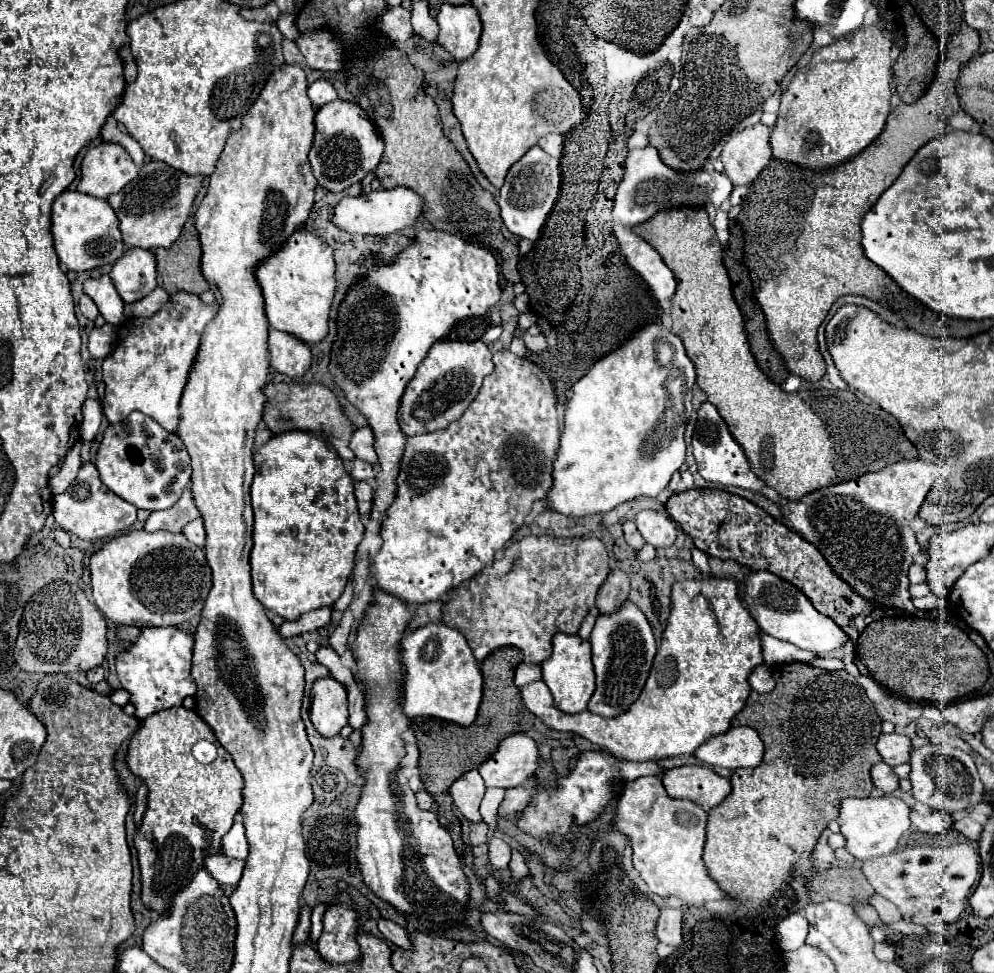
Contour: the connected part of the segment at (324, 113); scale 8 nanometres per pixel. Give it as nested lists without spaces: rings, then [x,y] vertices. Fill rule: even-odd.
[[[337,99],[315,111],[315,141],[309,153],[309,163],[317,183],[327,191],[339,193],[353,183],[363,181],[363,177],[379,165],[383,147],[377,127],[357,103]]]

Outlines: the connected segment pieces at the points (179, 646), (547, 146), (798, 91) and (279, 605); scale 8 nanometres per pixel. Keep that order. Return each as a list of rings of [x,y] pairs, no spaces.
[[[143,627],[139,637],[127,651],[127,687],[129,703],[135,705],[135,715],[145,719],[161,709],[183,705],[185,697],[195,697],[195,679],[191,675],[193,633],[179,627]]]
[[[549,133],[539,139],[539,147],[545,149],[549,155],[559,157],[563,153],[563,141],[565,141],[563,133]]]
[[[859,29],[843,39],[837,39],[833,45],[817,51],[813,55],[811,65],[799,69],[789,83],[787,93],[781,97],[777,125],[771,133],[773,157],[785,163],[795,163],[813,173],[825,171],[829,167],[837,167],[847,159],[859,155],[865,147],[869,147],[883,131],[887,115],[891,111],[891,57],[889,57],[891,41],[883,37],[881,29]]]
[[[287,431],[273,435],[255,453],[255,469],[259,469],[251,483],[251,505],[255,513],[251,577],[255,597],[265,609],[275,611],[285,621],[299,619],[303,613],[319,607],[331,607],[347,585],[357,545],[365,533],[353,495],[353,479],[345,471],[341,457],[327,441],[311,431]]]

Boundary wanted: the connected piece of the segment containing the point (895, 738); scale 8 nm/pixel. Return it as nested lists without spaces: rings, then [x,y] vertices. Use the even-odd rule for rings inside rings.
[[[891,733],[891,735],[881,735],[877,741],[877,751],[881,753],[883,761],[891,767],[907,763],[911,757],[911,739],[899,733]]]

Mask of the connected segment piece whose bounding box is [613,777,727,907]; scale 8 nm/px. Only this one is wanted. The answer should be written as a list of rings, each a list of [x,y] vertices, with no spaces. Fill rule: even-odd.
[[[639,777],[635,781],[615,781],[617,805],[613,829],[625,835],[633,847],[633,865],[649,891],[659,897],[679,897],[687,905],[725,899],[727,895],[707,875],[703,865],[703,843],[707,813],[693,801],[667,795],[659,777]]]

